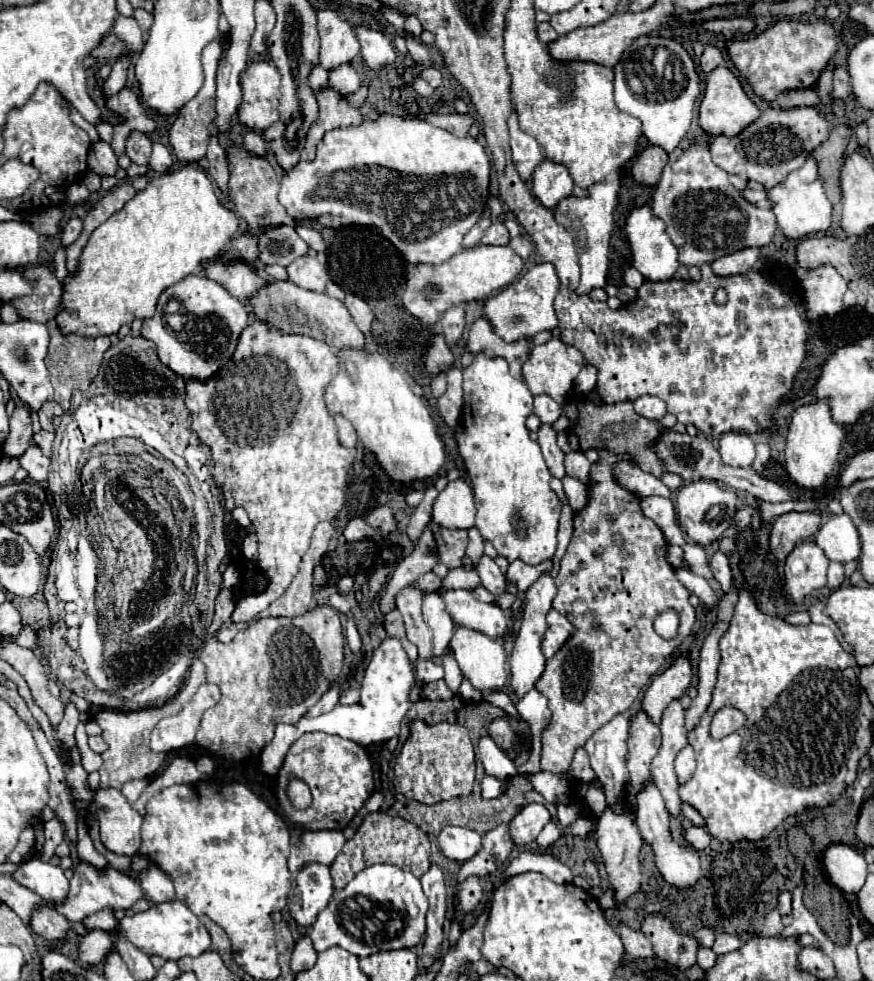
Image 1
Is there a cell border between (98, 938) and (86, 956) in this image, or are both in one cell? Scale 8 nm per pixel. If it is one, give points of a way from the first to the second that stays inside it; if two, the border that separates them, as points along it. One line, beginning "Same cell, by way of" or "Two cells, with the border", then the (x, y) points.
Same cell, by way of (93, 947)

